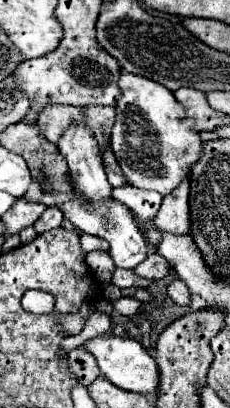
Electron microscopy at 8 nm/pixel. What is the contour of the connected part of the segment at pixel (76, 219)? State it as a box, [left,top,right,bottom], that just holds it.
[22,180,148,268]

